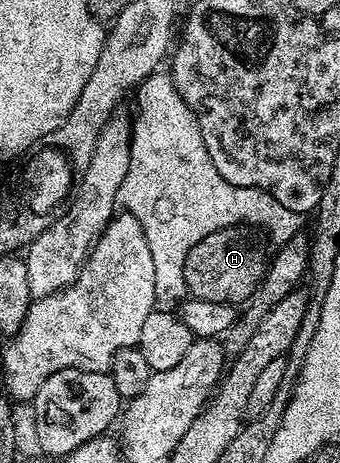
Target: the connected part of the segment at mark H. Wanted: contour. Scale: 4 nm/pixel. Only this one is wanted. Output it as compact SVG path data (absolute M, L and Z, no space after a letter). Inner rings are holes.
M241 225L224 227L203 237L203 241L187 253L183 277L185 290L192 298L234 305L252 300L254 291L261 286L261 278L265 276L267 254L248 233Z

